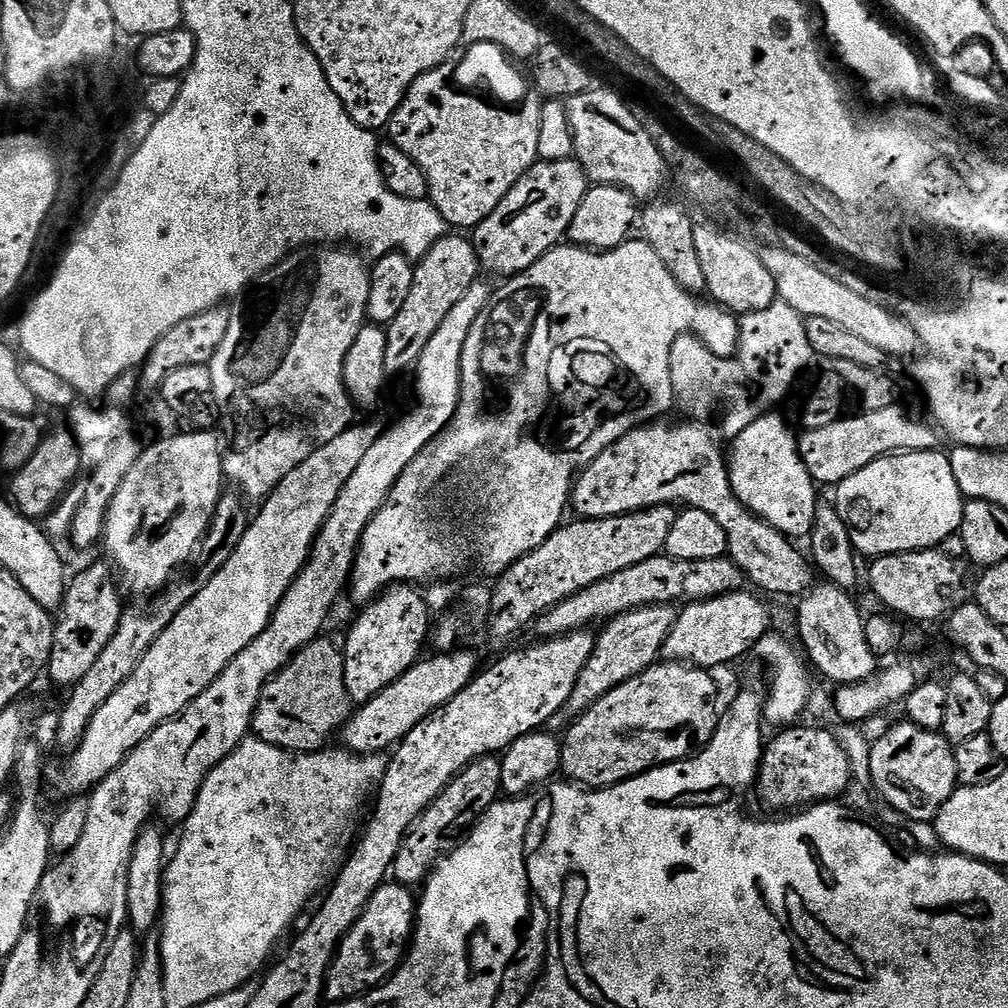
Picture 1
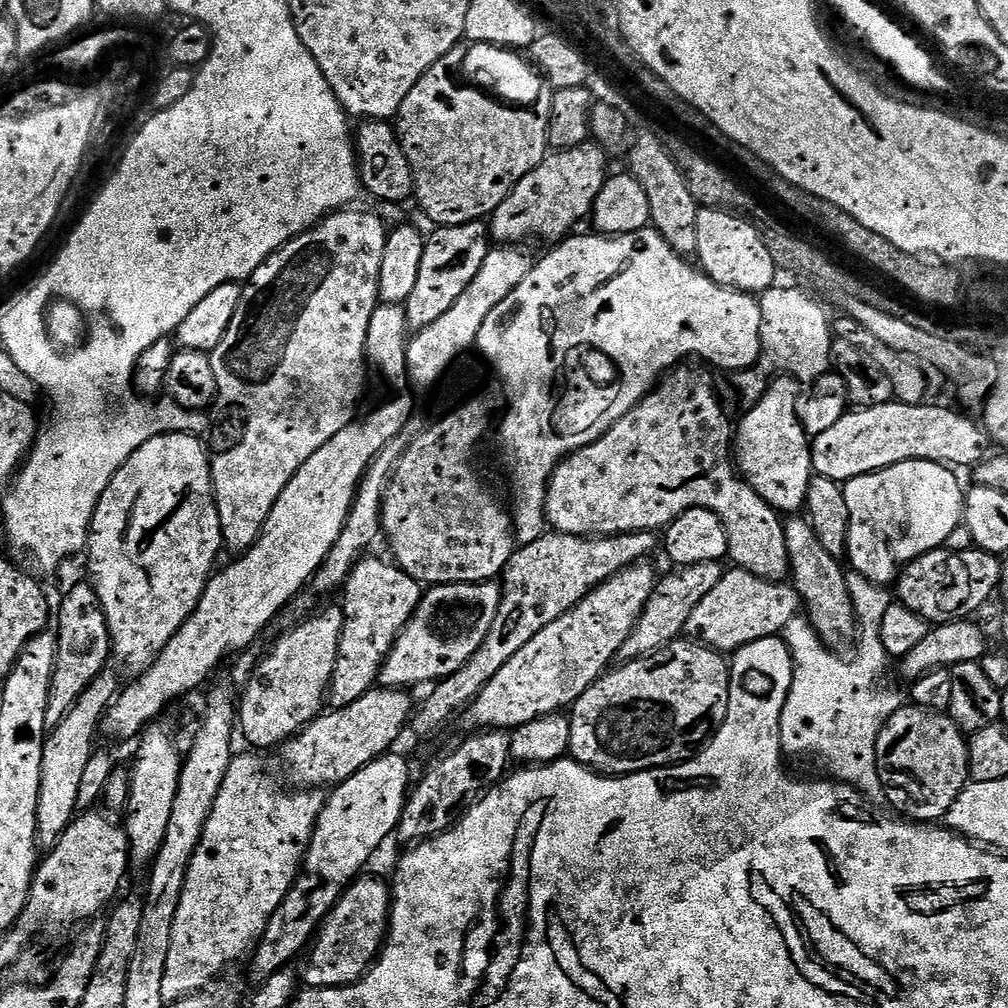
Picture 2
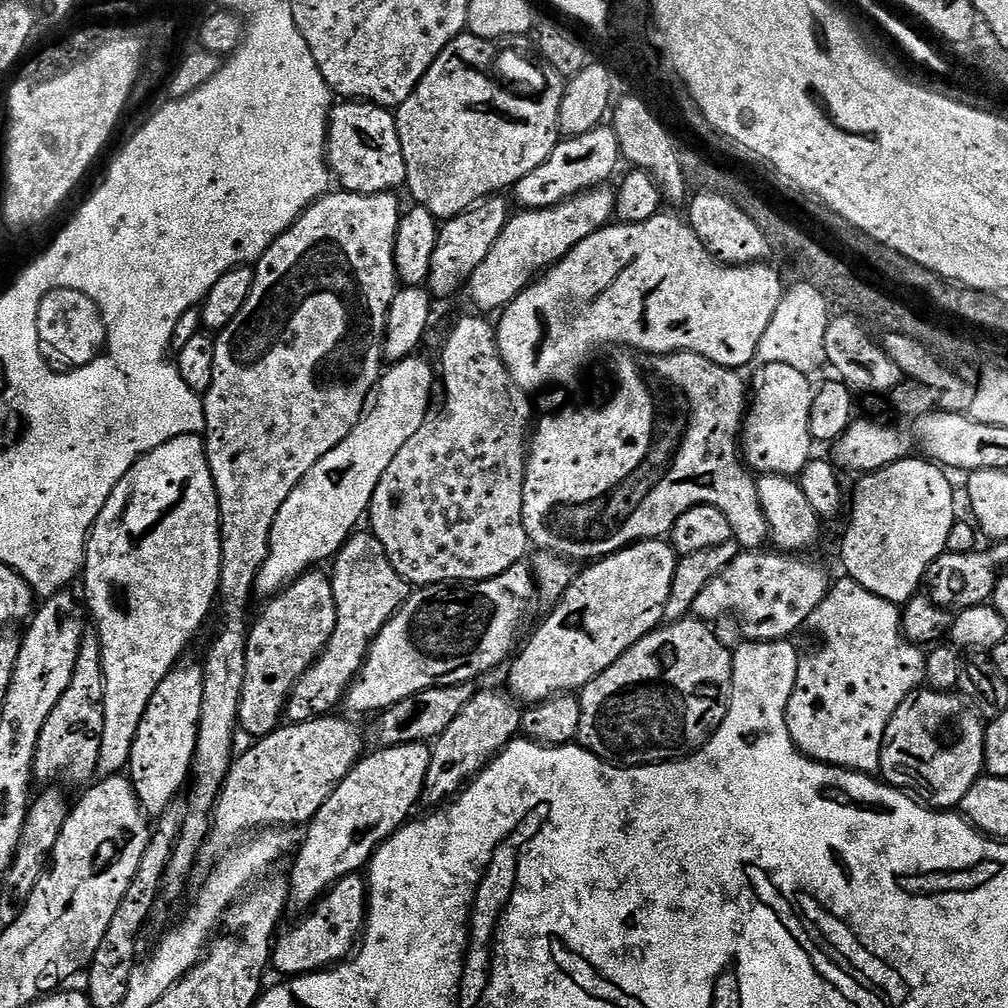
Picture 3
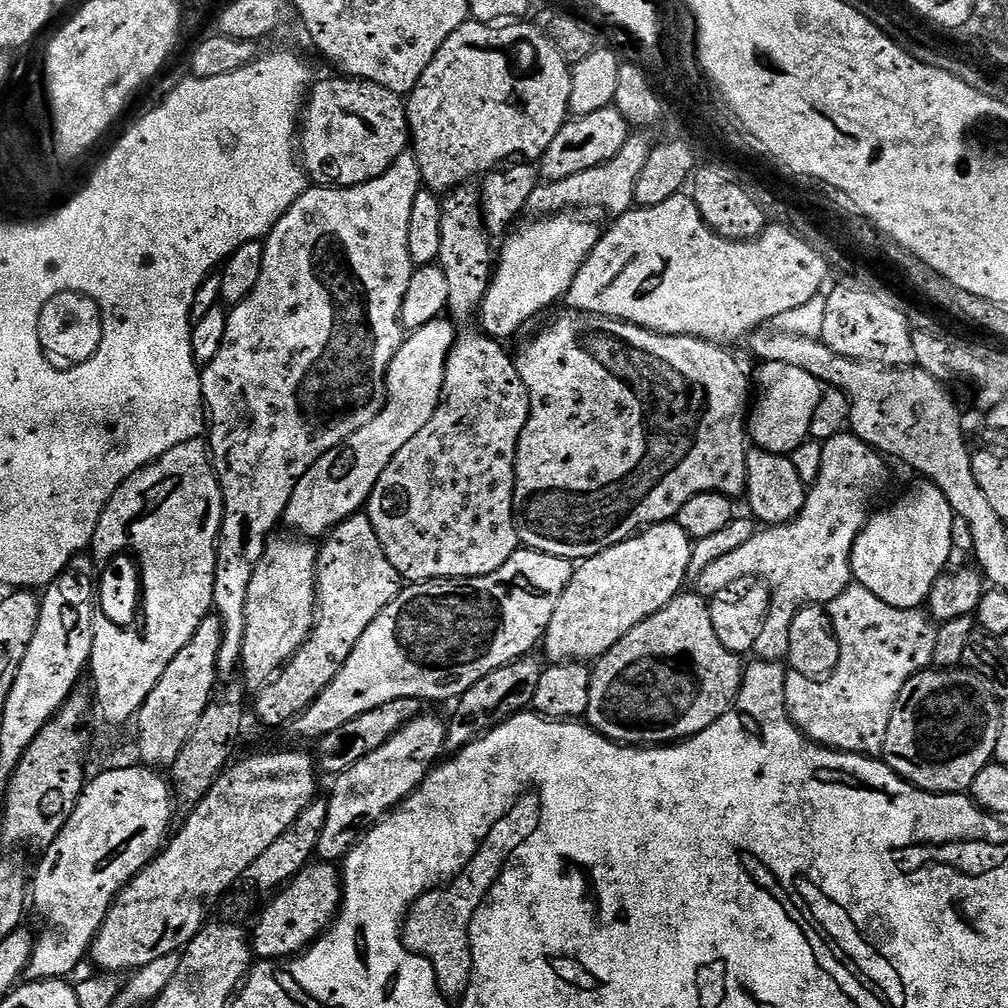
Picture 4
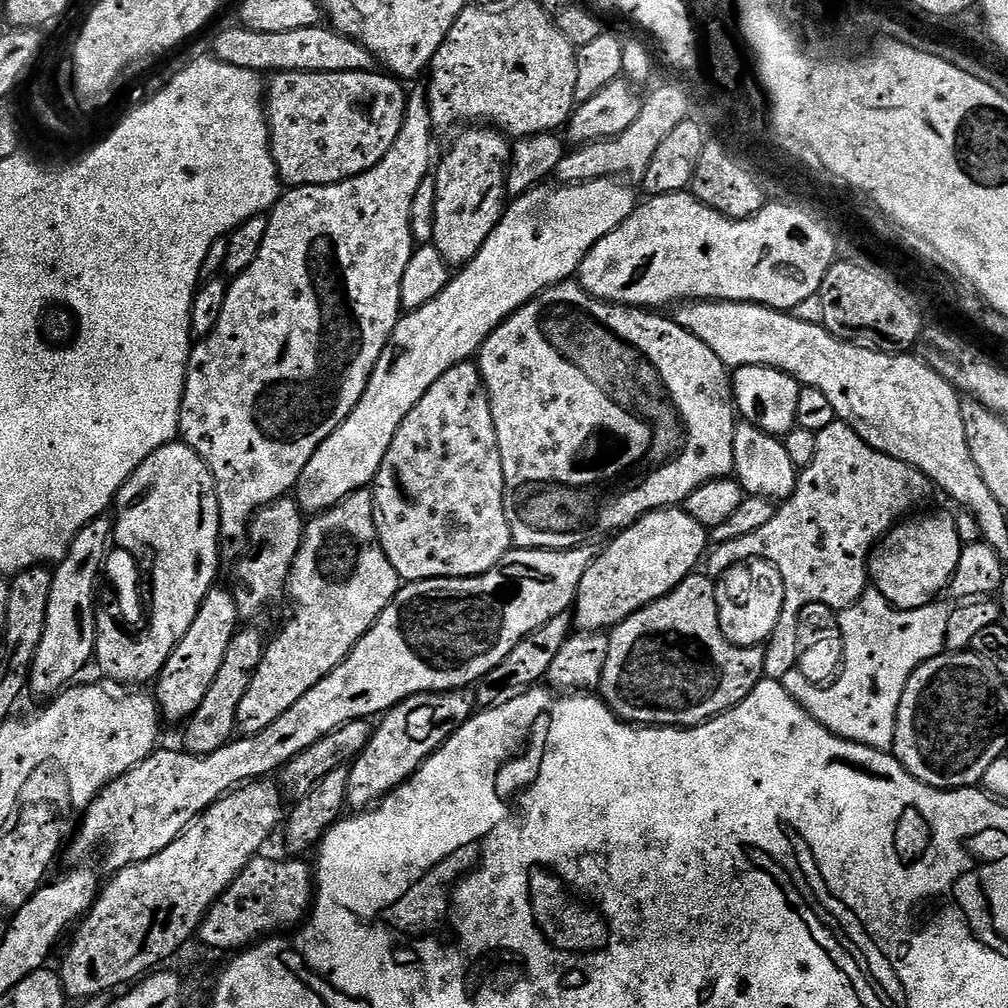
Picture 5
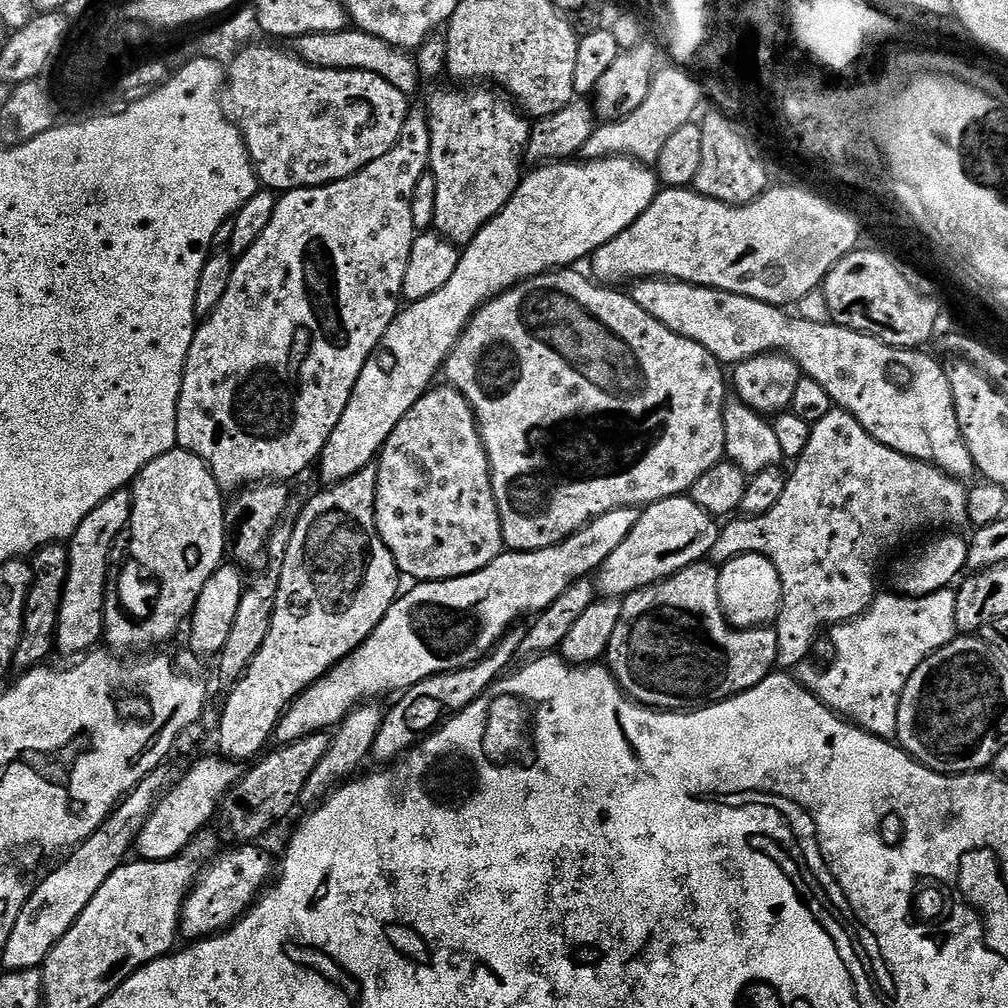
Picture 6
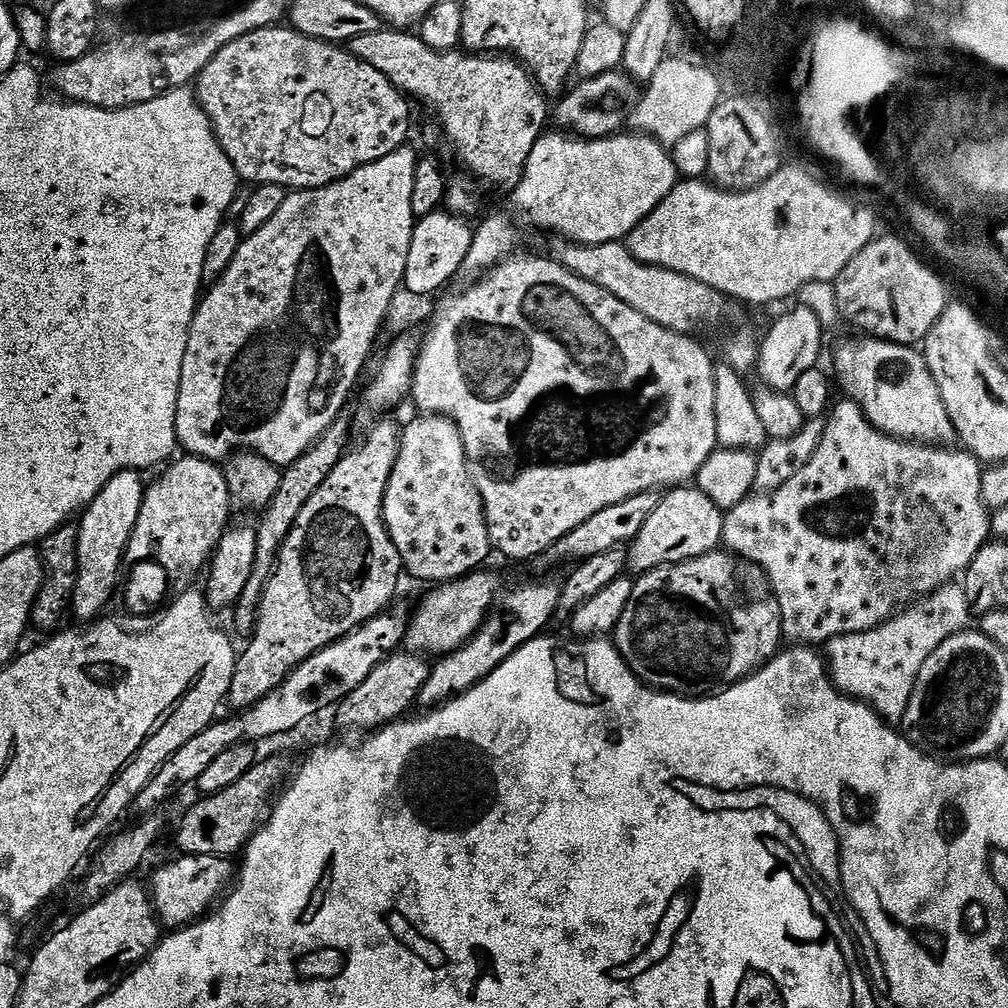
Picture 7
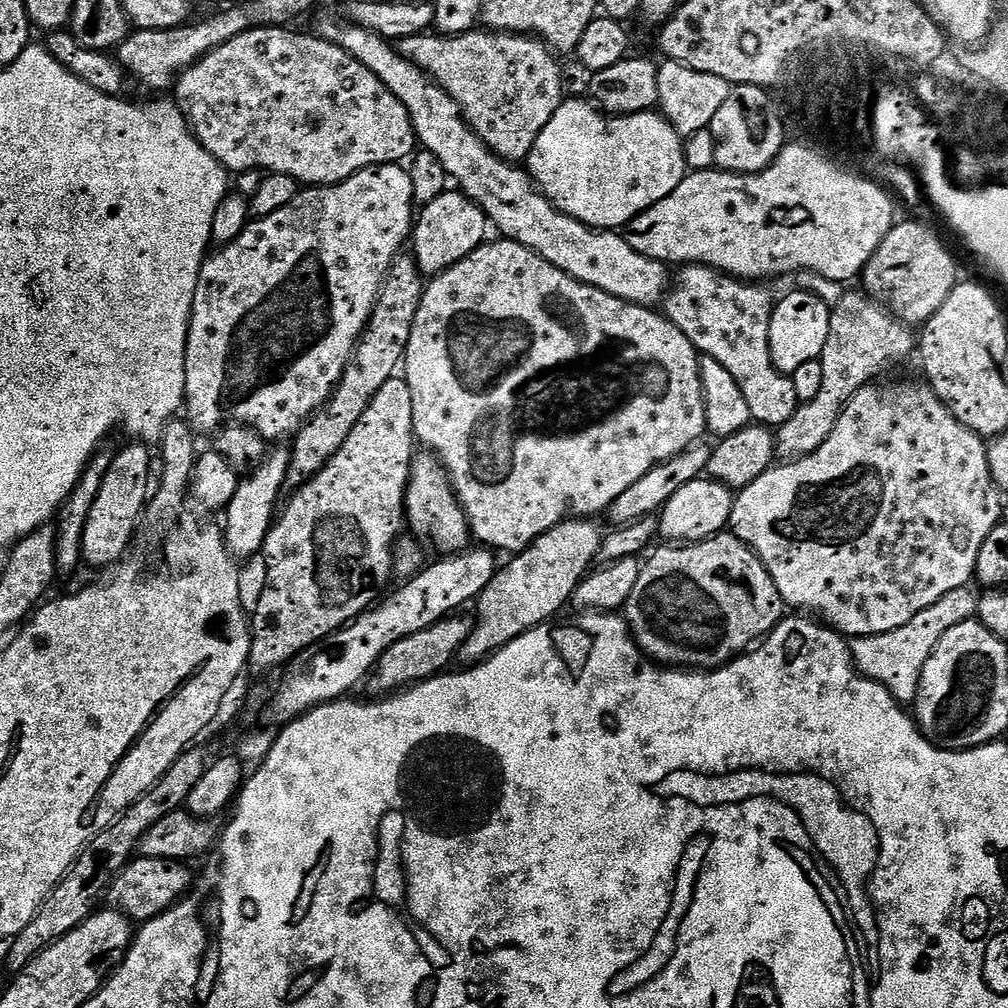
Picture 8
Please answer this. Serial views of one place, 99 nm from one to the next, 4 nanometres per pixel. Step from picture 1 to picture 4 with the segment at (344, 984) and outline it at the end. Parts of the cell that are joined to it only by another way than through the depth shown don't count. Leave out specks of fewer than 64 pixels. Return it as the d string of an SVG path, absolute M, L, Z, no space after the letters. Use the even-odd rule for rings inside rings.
M309 862L267 901L268 909L255 917L256 929L250 932L253 953L260 960L279 961L301 955L336 923L343 898L341 869L332 862Z

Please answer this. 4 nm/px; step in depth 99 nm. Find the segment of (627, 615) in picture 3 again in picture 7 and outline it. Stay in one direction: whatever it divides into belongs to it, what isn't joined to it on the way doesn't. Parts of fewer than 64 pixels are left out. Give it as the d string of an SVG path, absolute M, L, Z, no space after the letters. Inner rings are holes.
M677 486L665 491L658 502L658 510L646 518L646 526L630 541L628 565L633 573L643 574L667 564L677 564L715 552L724 538L724 512L695 486Z

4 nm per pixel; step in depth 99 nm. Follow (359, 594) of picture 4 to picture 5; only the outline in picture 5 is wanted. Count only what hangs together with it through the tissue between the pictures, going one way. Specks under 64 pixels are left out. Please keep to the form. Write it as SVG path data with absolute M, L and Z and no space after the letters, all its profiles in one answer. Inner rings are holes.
M359 488L354 494L347 496L341 504L335 504L328 511L313 515L304 525L302 546L294 558L294 566L288 575L286 601L288 600L288 608L292 613L289 614L288 621L281 626L280 633L273 640L271 637L267 641L262 662L254 670L254 678L250 678L250 686L246 689L246 695L242 697L242 702L238 706L237 729L245 736L253 736L258 734L258 730L266 730L266 726L270 726L270 722L282 718L282 714L286 714L286 710L290 710L290 706L294 706L294 702L298 702L298 698L302 698L302 694L306 694L306 690L314 690L314 686L318 686L318 682L322 682L322 678L326 678L326 674L330 674L351 654L357 642L376 625L376 619L384 613L386 606L390 606L390 602L400 593L401 587L400 575L394 570L394 566L390 566L390 558L386 558L386 554L380 545L380 539L376 533L376 527L374 527L374 517L372 516L372 493L368 488Z

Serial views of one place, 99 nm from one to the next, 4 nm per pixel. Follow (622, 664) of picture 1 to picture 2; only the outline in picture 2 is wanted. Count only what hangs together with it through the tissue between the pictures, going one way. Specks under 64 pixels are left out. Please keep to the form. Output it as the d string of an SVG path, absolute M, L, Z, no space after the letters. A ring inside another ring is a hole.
M719 560L714 562L698 562L697 564L685 564L677 567L676 572L669 576L661 575L656 582L656 588L650 594L650 598L644 603L640 617L634 626L632 633L620 648L619 659L627 662L637 660L639 656L649 656L664 648L671 640L681 639L686 622L690 622L690 614L694 614L698 602L722 582L726 568Z

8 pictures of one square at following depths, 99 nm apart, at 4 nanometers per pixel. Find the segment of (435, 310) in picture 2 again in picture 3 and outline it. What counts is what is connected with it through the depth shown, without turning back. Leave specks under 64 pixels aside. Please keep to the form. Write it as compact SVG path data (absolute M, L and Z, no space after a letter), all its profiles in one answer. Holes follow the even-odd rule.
M497 194L487 196L473 208L468 208L462 214L453 216L440 224L438 242L434 246L434 258L430 262L427 289L433 297L452 296L463 289L471 281L474 270L482 266L482 258L494 250L494 242L498 242L498 234L508 225L510 209L507 195Z

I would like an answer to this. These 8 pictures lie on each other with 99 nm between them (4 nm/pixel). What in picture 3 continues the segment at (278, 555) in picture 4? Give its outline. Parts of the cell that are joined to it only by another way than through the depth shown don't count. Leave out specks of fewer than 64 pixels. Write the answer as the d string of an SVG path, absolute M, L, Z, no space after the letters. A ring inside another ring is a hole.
M309 570L300 575L296 580L286 588L281 588L275 596L267 601L268 604L260 612L260 617L251 621L248 629L248 641L246 642L246 682L242 682L242 698L240 699L240 722L239 727L244 728L252 735L252 738L269 736L275 728L281 727L284 708L288 704L288 695L292 693L292 688L298 682L298 678L302 674L306 674L306 670L317 660L324 652L324 647L330 642L330 634L334 634L334 626L336 625L336 603L334 602L334 594L332 593L332 581L327 571L324 570Z

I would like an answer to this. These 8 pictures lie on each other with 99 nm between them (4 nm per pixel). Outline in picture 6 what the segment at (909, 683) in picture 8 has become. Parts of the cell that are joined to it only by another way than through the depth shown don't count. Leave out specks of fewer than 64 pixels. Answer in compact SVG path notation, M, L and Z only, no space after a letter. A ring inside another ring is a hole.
M951 587L925 596L902 596L888 592L881 591L876 595L872 605L862 615L831 629L832 648L836 653L832 656L832 665L825 672L799 673L798 679L801 685L813 692L831 712L844 717L848 723L857 724L862 730L883 740L895 741L898 706L906 690L906 682L910 682L910 674L914 674L914 670L918 670L918 666L922 666L926 658L930 658L956 639L958 633L954 622L956 593Z

